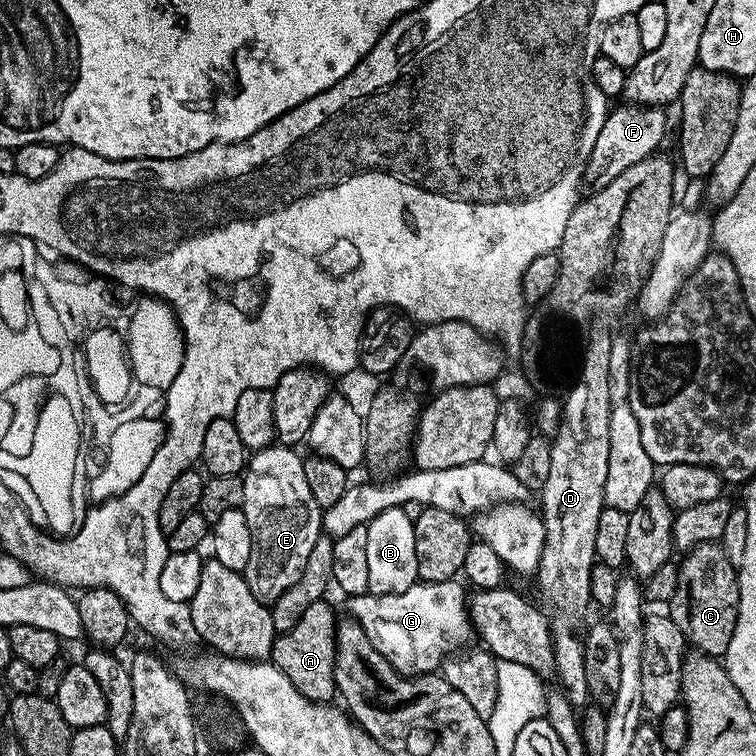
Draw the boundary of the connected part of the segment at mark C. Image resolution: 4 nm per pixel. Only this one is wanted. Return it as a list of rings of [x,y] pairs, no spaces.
[[[695,544],[683,553],[684,561],[679,561],[678,590],[670,602],[671,623],[677,632],[684,636],[689,645],[703,655],[723,657],[729,648],[730,638],[738,618],[740,601],[740,577],[737,565],[726,558],[723,544]]]

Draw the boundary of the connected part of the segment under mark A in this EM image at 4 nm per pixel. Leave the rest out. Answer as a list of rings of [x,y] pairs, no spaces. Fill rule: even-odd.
[[[327,599],[314,602],[306,609],[306,614],[290,630],[277,635],[272,647],[271,663],[275,664],[292,685],[308,700],[315,704],[328,704],[331,696],[337,695],[334,678],[334,658],[336,657],[336,625],[338,615],[328,605]]]

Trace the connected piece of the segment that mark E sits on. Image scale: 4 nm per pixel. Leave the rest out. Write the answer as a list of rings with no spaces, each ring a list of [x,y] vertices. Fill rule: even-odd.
[[[269,446],[253,451],[242,476],[244,499],[261,506],[258,513],[248,514],[248,525],[252,535],[250,562],[246,562],[242,575],[250,590],[265,602],[277,600],[290,586],[294,586],[294,582],[298,582],[298,578],[302,578],[306,558],[310,558],[310,550],[314,550],[314,542],[322,534],[322,510],[315,504],[314,495],[311,494],[309,483],[303,474],[302,456],[296,452],[299,451],[288,446]]]

